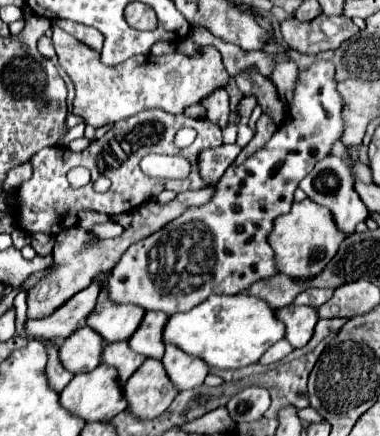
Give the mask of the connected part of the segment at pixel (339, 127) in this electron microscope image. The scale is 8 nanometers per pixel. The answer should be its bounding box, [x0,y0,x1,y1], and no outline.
[109,61,343,315]

